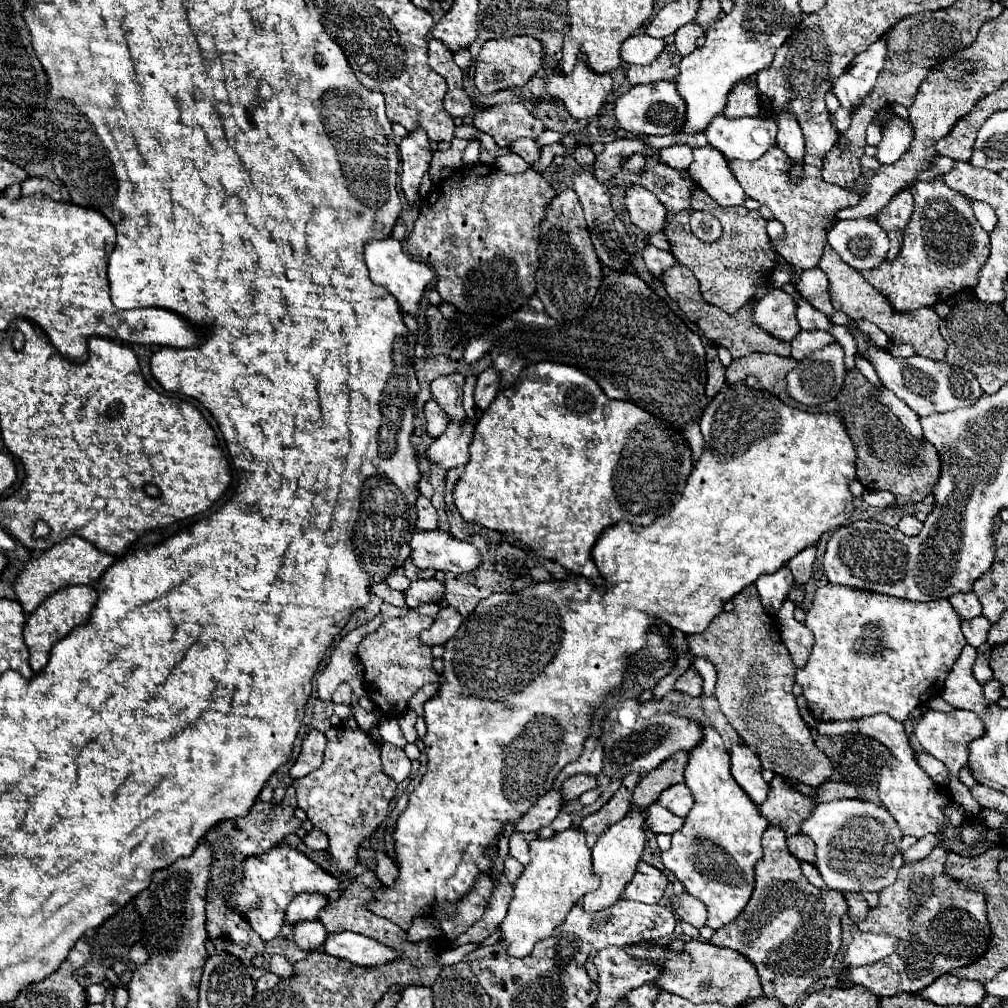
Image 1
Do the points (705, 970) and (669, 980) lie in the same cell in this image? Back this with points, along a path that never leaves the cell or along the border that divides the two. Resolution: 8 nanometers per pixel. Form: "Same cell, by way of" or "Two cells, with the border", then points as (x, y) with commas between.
Same cell, by way of (705, 971), (674, 985)

